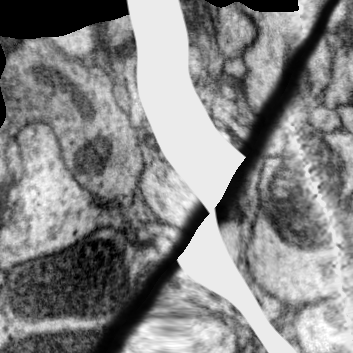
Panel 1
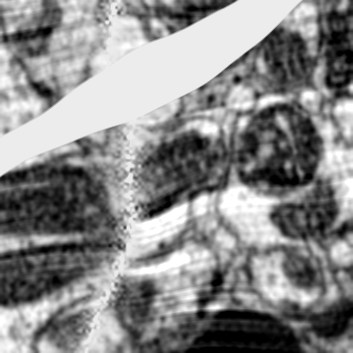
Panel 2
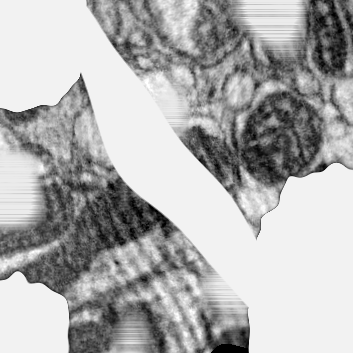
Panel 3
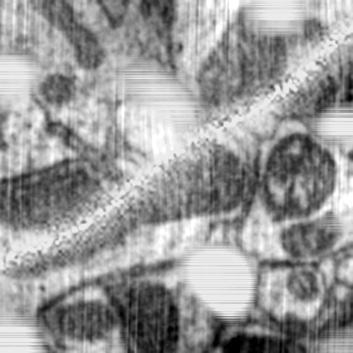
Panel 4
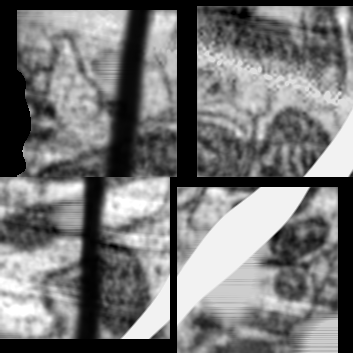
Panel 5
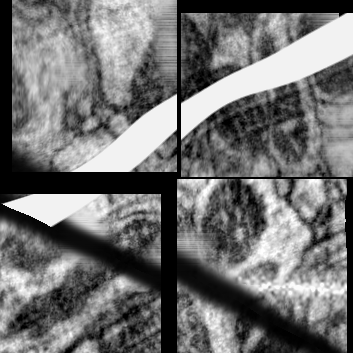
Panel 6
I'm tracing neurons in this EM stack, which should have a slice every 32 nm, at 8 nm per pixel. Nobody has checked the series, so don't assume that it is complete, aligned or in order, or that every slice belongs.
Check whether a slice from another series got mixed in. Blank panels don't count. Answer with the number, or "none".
none

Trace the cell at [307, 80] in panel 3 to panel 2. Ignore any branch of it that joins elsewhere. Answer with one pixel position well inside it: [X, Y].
[310, 100]

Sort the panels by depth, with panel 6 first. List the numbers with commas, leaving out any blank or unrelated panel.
6, 5, 4, 3, 2, 1

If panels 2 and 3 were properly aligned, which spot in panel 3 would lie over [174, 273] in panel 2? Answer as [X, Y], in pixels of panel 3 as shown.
[167, 299]

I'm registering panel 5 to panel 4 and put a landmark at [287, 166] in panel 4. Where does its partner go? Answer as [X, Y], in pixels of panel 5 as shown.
[281, 141]

